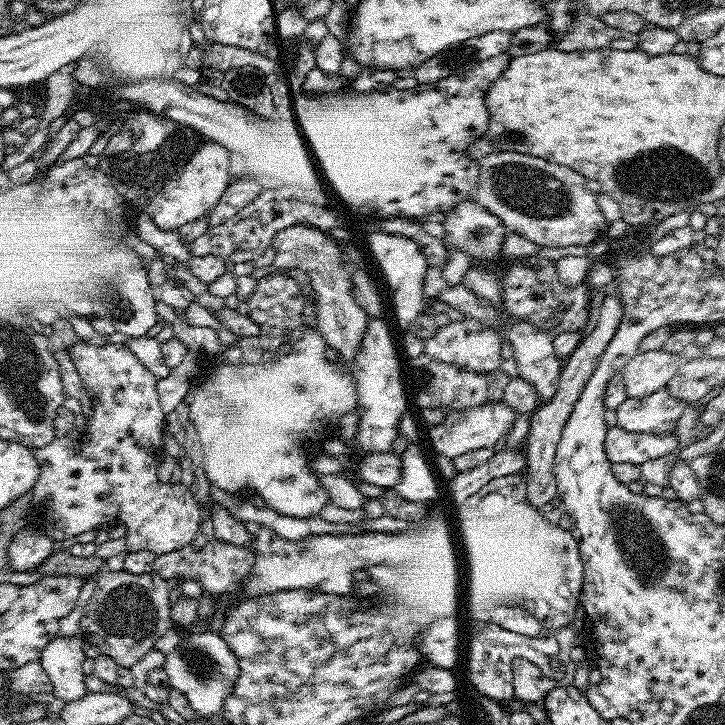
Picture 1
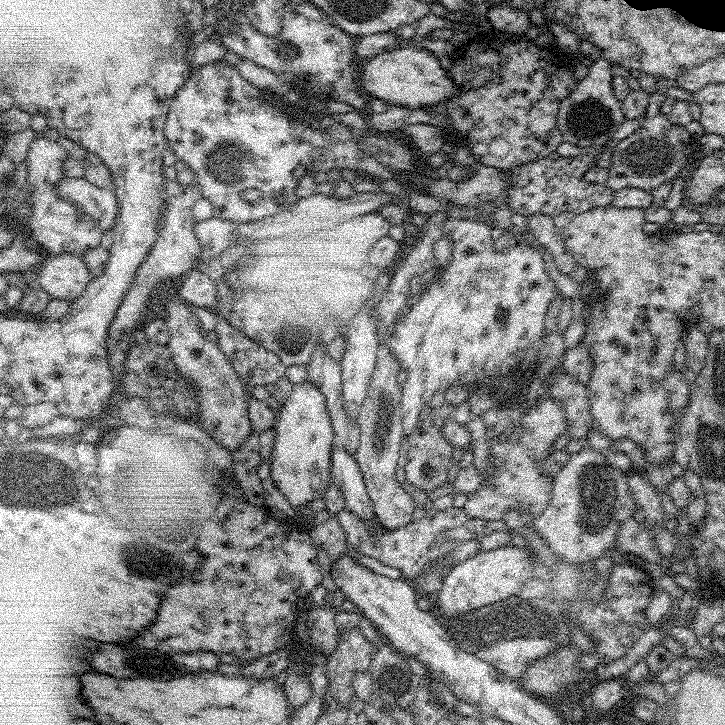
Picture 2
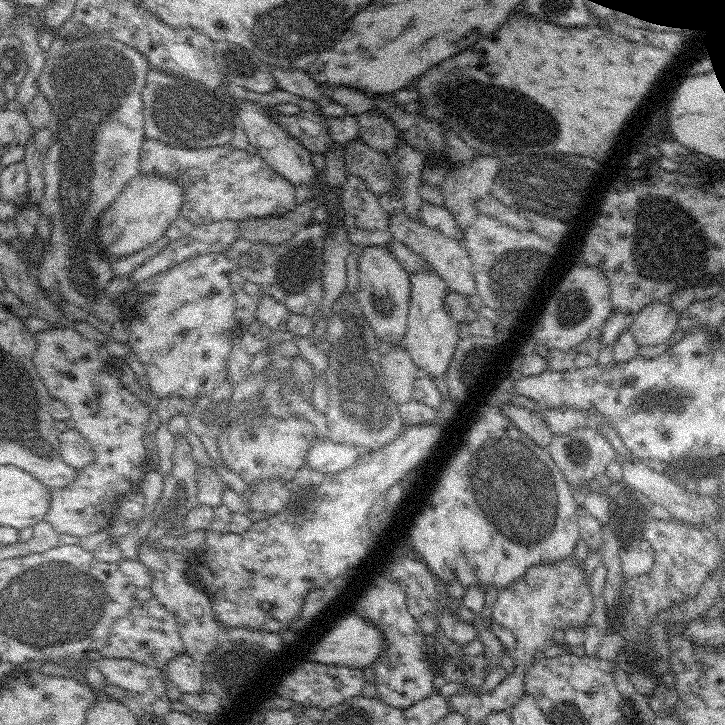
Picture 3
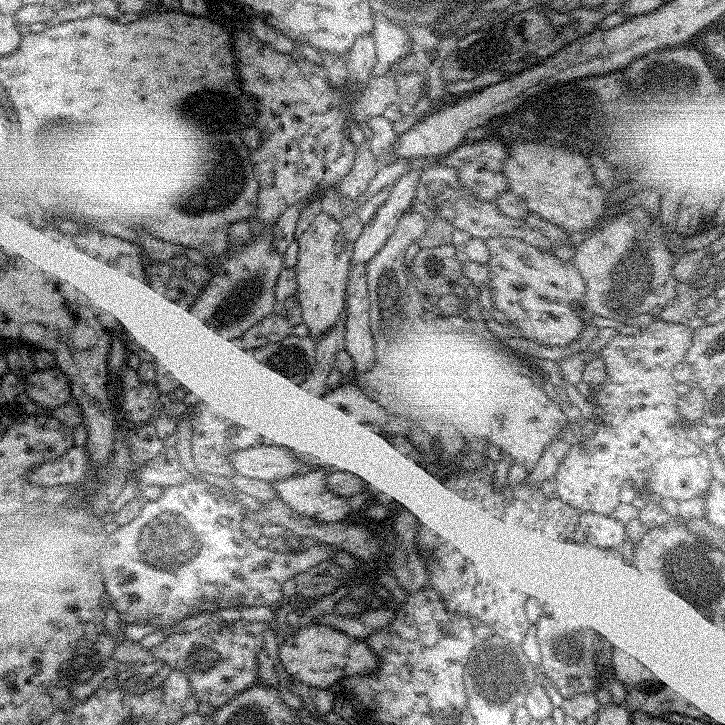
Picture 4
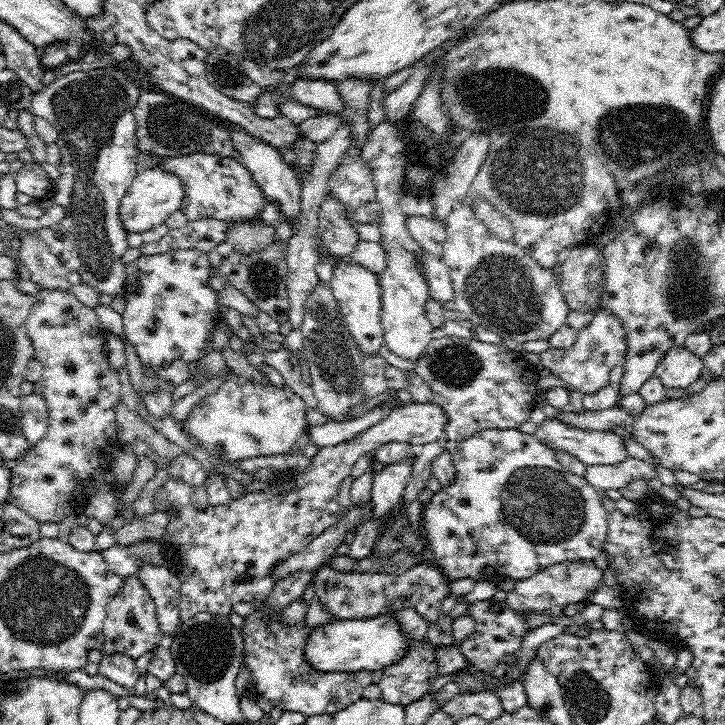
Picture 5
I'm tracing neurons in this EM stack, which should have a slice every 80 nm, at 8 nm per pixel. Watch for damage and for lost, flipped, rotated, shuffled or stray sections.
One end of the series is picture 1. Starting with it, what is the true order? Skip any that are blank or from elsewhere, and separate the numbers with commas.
1, 2, 4, 5, 3

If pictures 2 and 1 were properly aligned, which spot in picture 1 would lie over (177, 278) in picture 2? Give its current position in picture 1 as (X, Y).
(543, 398)

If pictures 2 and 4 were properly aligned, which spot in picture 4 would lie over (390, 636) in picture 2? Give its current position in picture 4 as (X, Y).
(453, 104)

